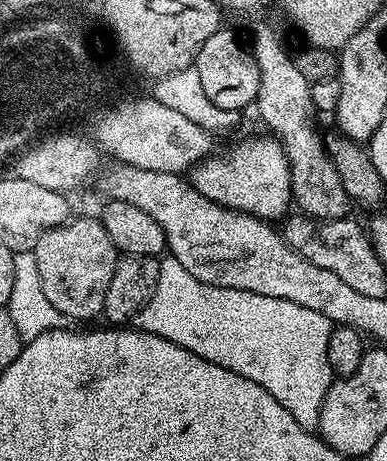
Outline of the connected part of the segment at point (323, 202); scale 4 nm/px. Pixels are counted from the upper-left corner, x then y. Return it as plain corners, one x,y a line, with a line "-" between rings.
259,23
251,31
251,43
249,39
249,50
255,56
255,64
259,70
259,88
255,98
254,110
259,110
259,115
263,118
263,123
268,127
270,134
279,140
283,146
283,152
287,154
287,160
291,166
291,194
293,203
302,214
308,219
345,219
348,218
349,209
352,210
351,198
345,193
345,185
337,173
337,169
331,160
331,154
327,151
324,136
319,136
319,131
315,128
315,118
317,112
313,101
310,99
311,83
301,77
295,64
295,56
285,44
279,40
279,35
267,23

